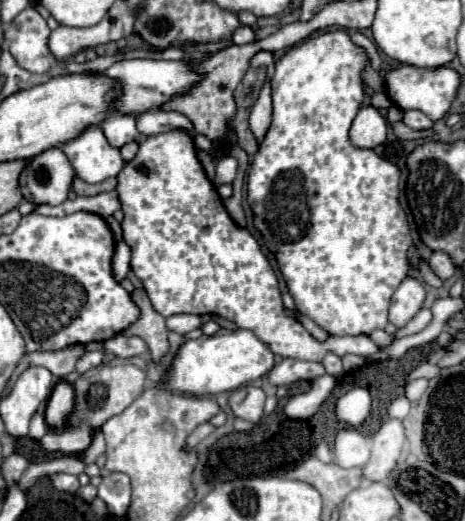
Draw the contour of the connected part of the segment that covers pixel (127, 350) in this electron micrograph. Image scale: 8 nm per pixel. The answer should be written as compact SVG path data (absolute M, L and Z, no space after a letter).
M117 334L115 338L105 342L107 354L115 354L119 358L131 358L131 356L143 356L147 352L147 344L141 338L127 338L123 334Z

